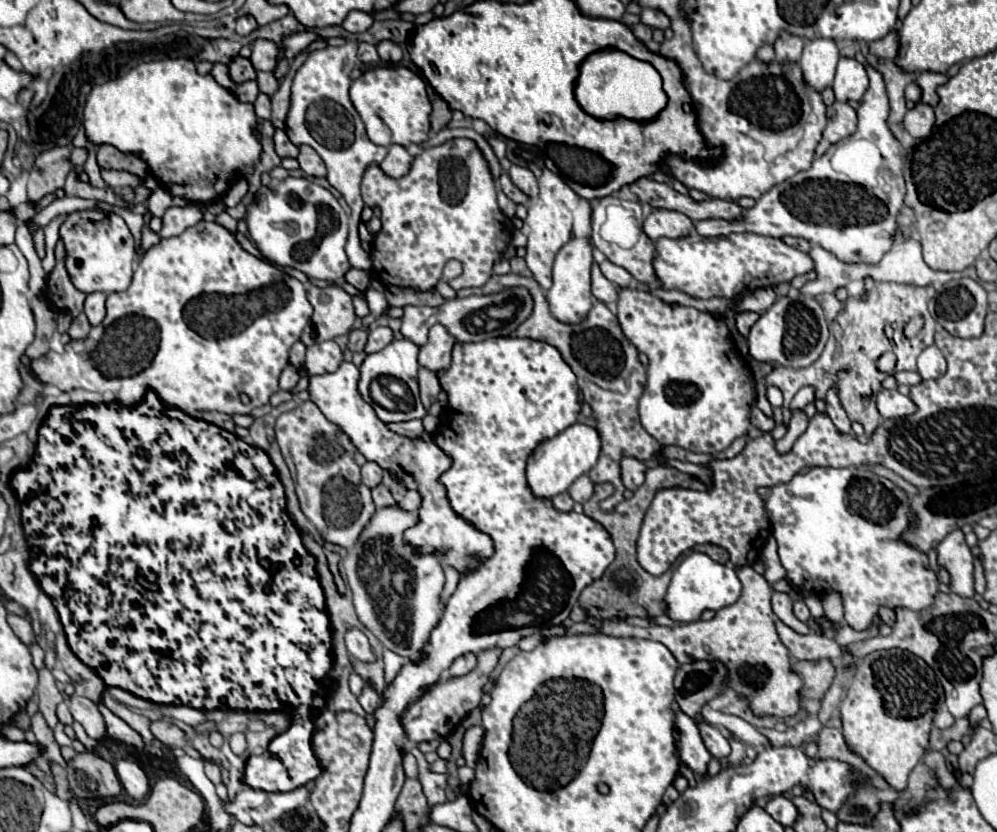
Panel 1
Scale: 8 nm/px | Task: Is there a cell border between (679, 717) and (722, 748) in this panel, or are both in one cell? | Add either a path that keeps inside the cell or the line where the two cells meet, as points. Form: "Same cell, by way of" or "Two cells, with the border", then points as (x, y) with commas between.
Two cells, with the border (695, 719), (702, 740), (704, 741), (704, 744), (706, 745), (708, 752), (710, 752), (710, 754), (712, 754), (713, 757)

